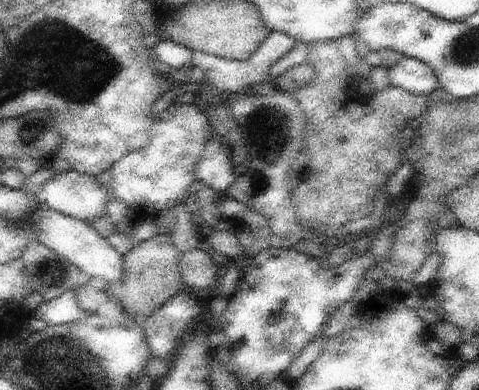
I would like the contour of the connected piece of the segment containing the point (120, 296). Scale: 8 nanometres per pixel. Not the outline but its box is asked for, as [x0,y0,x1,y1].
[112,233,184,328]

